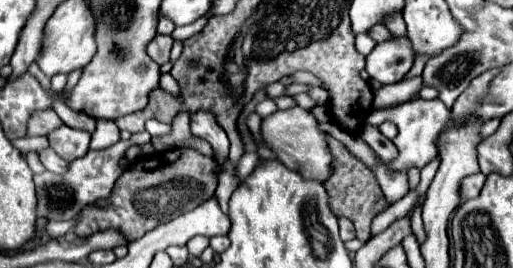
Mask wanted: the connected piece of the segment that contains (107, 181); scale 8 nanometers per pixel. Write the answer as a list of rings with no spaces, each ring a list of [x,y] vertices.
[[[147,131],[131,135],[129,141],[117,141],[115,145],[101,149],[101,151],[87,151],[81,159],[75,159],[69,165],[69,171],[65,175],[53,175],[49,171],[35,175],[35,187],[37,187],[37,213],[41,217],[47,217],[49,221],[71,221],[77,217],[77,213],[87,205],[97,199],[105,199],[111,189],[115,179],[125,171],[119,167],[121,157],[125,155],[127,147],[131,145],[141,145],[147,143]]]

